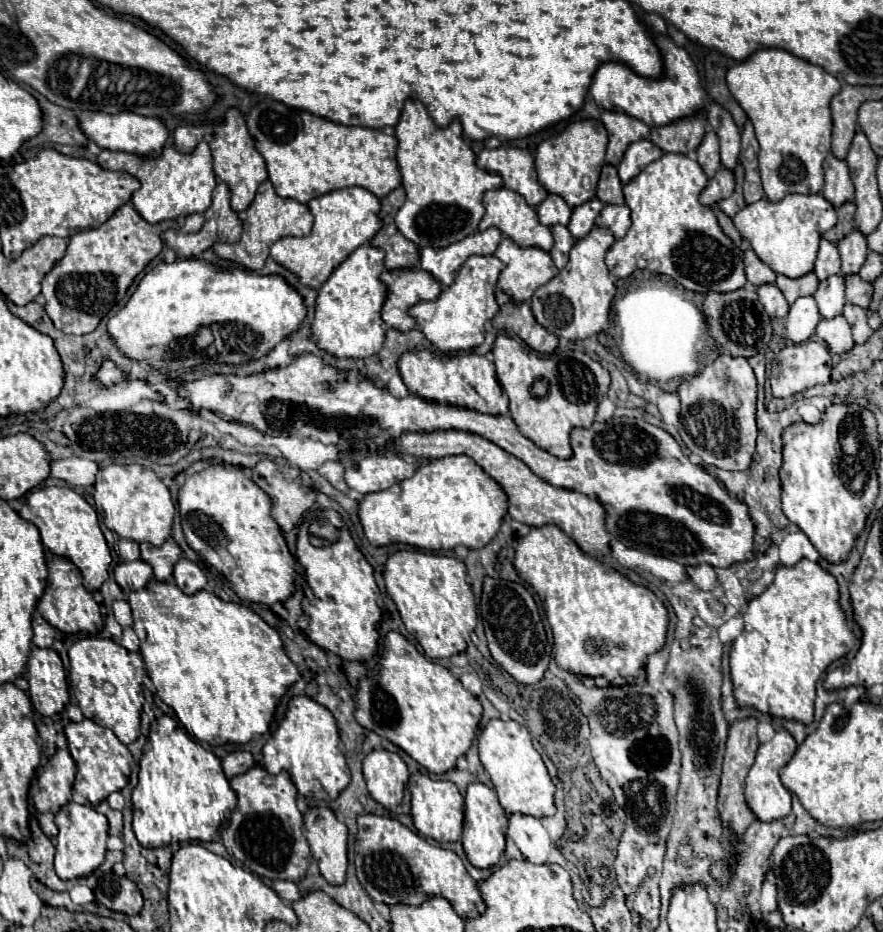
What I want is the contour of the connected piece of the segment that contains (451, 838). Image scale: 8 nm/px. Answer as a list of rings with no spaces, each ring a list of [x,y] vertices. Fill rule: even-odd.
[[[413,772],[409,778],[411,790],[411,816],[419,834],[433,838],[437,842],[455,842],[461,836],[463,824],[463,796],[457,786],[449,780],[431,778],[429,774]]]

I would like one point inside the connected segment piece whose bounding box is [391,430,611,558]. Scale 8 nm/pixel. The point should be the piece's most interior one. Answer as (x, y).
(533, 501)

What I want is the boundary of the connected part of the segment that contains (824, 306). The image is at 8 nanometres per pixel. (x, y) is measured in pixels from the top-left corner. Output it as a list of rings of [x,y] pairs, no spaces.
[[[835,274],[827,280],[819,282],[819,288],[815,292],[815,300],[819,304],[819,312],[823,318],[833,318],[843,312],[845,306],[845,284],[843,276]]]

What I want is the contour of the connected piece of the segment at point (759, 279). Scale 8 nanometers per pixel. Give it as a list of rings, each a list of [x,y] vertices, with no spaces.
[[[751,248],[745,252],[745,274],[747,280],[755,286],[775,282],[775,272],[767,264],[761,264],[761,260],[757,260],[757,254]]]

